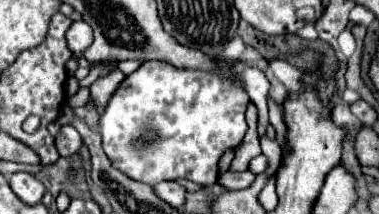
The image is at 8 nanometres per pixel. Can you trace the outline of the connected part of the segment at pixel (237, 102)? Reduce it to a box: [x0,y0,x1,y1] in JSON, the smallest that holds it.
[98,61,248,185]

